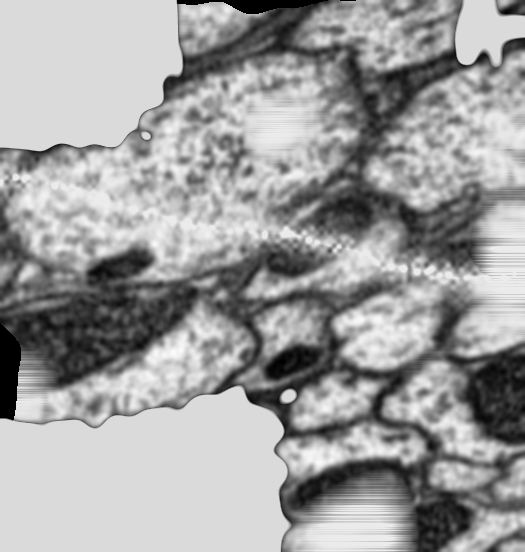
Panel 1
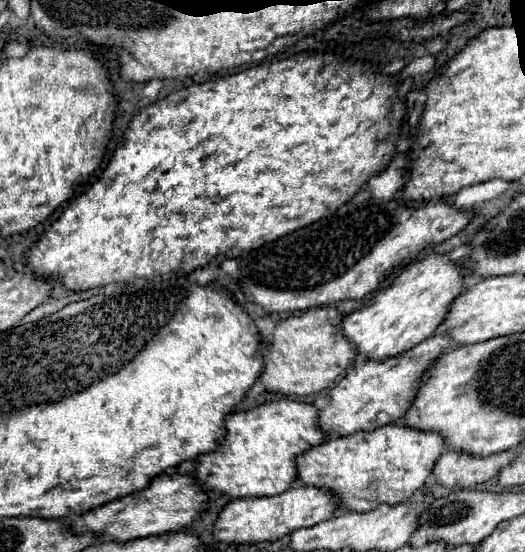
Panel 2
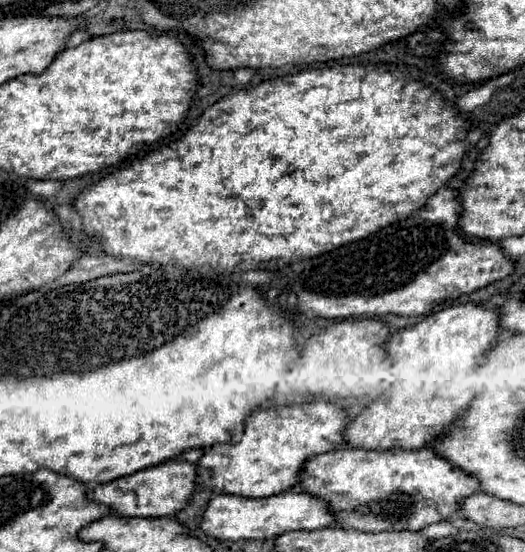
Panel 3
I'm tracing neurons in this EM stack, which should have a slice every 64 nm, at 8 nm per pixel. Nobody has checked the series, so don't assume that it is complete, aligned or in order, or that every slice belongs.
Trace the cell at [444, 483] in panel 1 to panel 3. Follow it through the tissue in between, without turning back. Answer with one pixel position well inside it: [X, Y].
[488, 511]

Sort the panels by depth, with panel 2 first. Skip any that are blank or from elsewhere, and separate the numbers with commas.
2, 3, 1

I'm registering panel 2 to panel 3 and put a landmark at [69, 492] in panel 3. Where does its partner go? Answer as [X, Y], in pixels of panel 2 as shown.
[32, 534]

